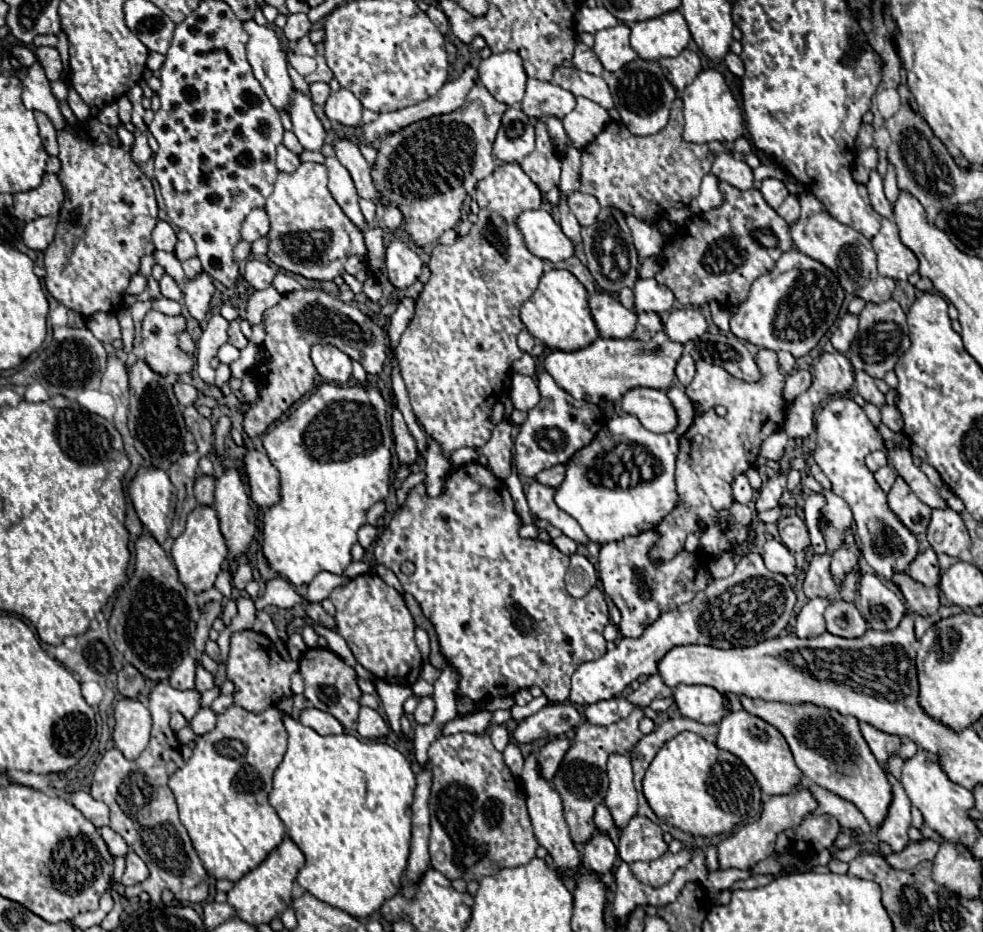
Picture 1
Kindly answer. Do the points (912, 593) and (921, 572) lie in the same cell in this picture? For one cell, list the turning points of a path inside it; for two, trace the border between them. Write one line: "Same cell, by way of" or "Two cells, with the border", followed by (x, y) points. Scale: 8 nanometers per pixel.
Two cells, with the border (907, 574), (908, 576), (911, 576), (911, 579), (914, 579), (917, 583), (920, 583), (922, 586), (933, 588), (939, 585)

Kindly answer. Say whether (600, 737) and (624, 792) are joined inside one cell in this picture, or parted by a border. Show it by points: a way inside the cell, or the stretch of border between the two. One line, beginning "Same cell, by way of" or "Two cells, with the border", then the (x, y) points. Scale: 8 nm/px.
Two cells, with the border (604, 802), (605, 795), (608, 789), (608, 777), (606, 772), (608, 756), (611, 753), (630, 754)

